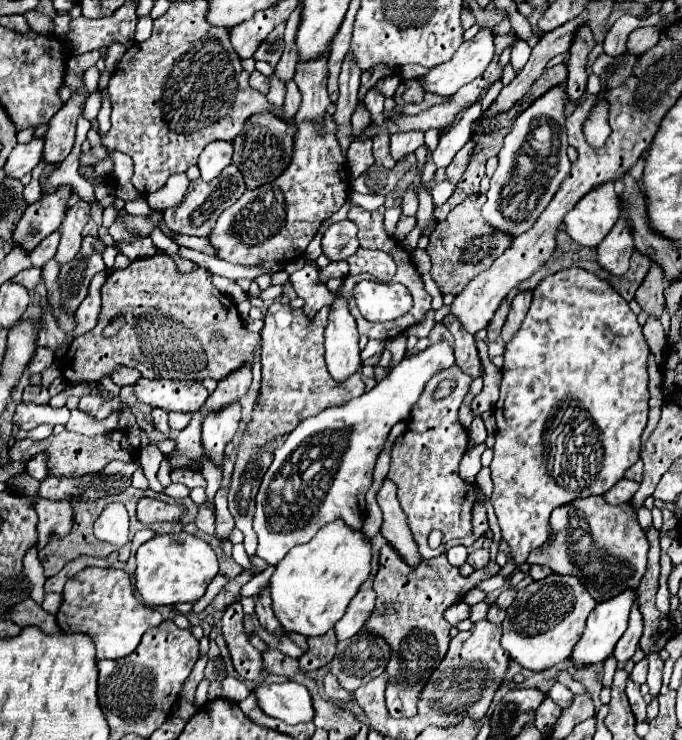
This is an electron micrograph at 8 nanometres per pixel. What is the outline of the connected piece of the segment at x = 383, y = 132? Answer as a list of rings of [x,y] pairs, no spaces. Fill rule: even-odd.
[[[380,125],[380,137],[374,137],[372,141],[374,141],[374,159],[376,159],[376,163],[382,165],[382,167],[386,167],[386,169],[392,169],[396,165],[396,161],[390,155],[390,149],[388,149],[388,145],[390,145],[388,129],[384,129]]]

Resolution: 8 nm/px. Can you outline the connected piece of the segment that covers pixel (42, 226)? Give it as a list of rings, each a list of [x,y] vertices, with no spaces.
[[[60,185],[56,193],[32,203],[14,229],[14,241],[32,251],[46,235],[56,231],[66,215],[68,193],[72,193],[72,187]]]

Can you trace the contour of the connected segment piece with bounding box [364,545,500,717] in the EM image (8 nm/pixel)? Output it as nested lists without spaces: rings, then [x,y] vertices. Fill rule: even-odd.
[[[384,545],[380,549],[380,571],[374,579],[374,589],[378,595],[376,609],[364,629],[382,637],[392,651],[386,667],[386,673],[390,675],[386,685],[386,707],[392,717],[414,717],[418,713],[420,693],[448,651],[452,625],[444,619],[444,611],[462,601],[466,591],[470,591],[478,581],[496,575],[498,569],[500,567],[492,559],[488,567],[478,569],[470,577],[462,577],[460,571],[448,563],[446,555],[422,559],[420,567],[412,567],[404,563],[392,545]]]

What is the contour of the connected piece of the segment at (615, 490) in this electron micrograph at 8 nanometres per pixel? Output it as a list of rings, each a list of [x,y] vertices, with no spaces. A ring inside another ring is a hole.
[[[622,479],[620,483],[616,483],[612,489],[608,489],[608,493],[604,493],[604,501],[608,501],[610,505],[620,505],[620,503],[626,503],[634,497],[636,489],[640,487],[640,483],[636,481],[630,481],[630,479]]]

